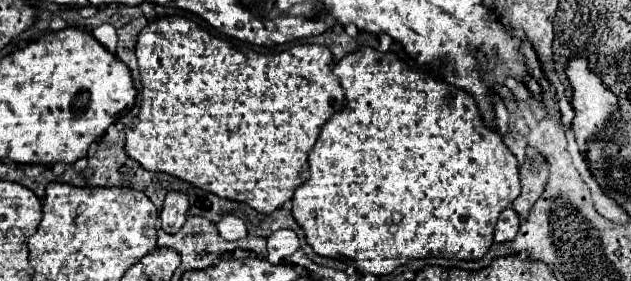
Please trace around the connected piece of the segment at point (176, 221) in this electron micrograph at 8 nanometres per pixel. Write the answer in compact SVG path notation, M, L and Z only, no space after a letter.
M178 191L168 193L164 199L164 209L160 213L162 229L166 233L178 233L186 221L186 213L188 213L188 197Z

